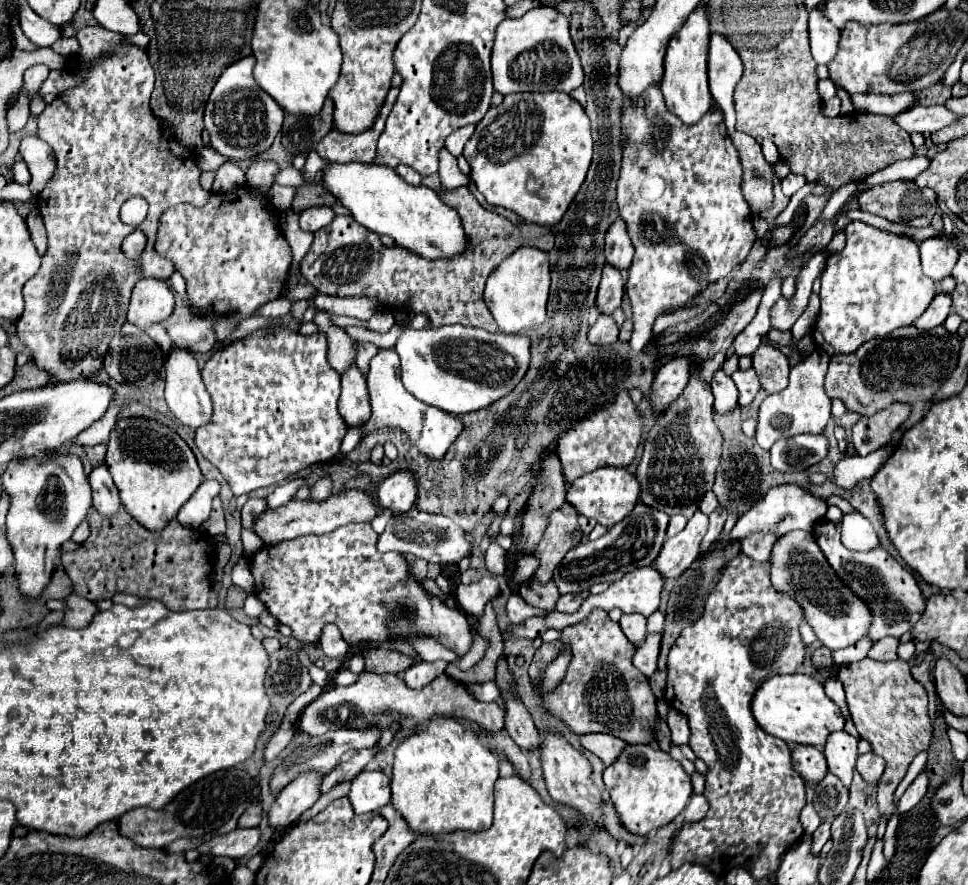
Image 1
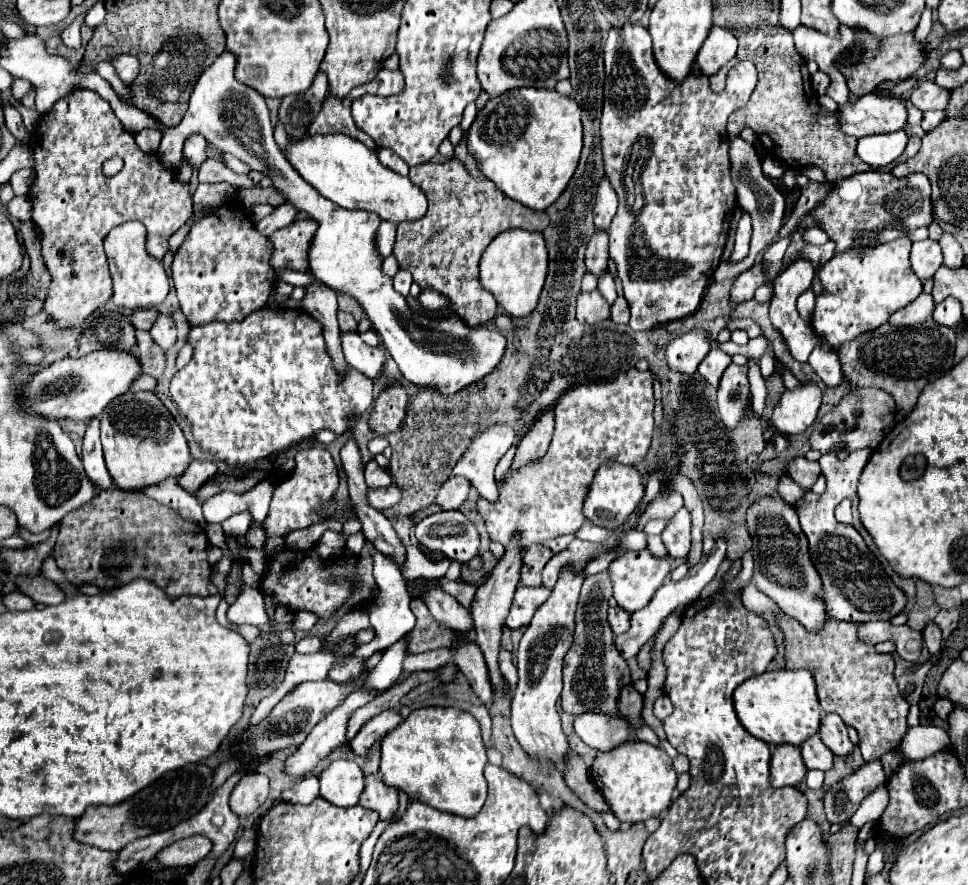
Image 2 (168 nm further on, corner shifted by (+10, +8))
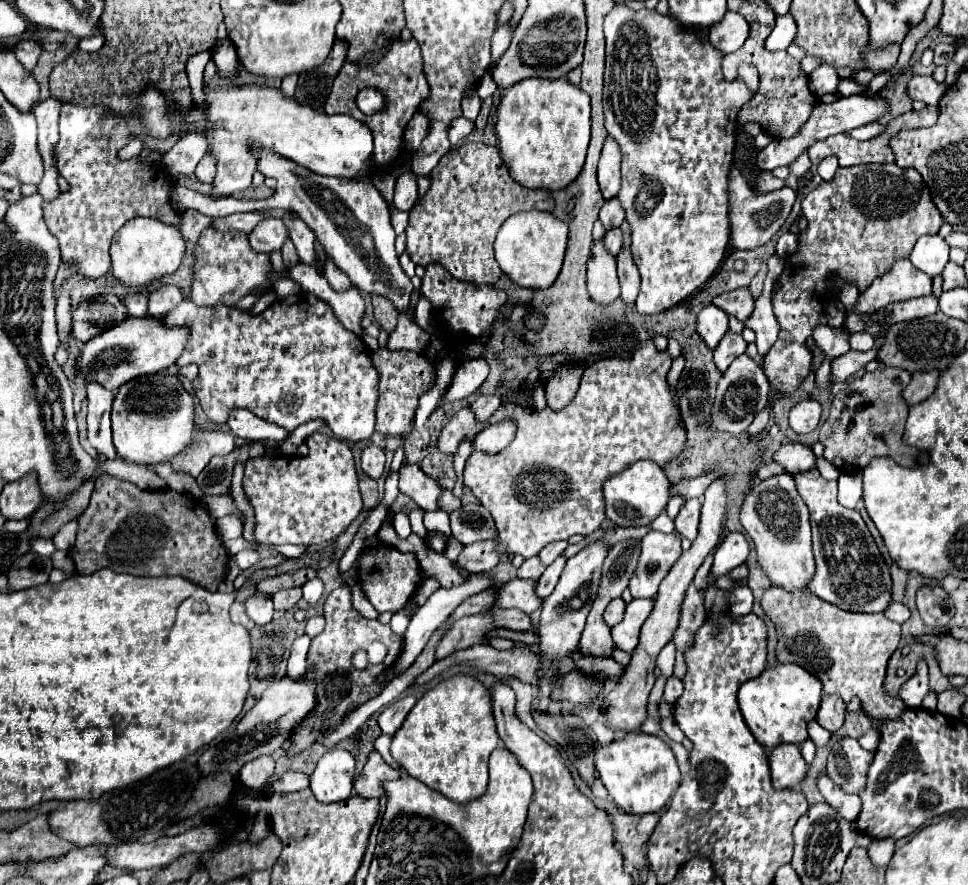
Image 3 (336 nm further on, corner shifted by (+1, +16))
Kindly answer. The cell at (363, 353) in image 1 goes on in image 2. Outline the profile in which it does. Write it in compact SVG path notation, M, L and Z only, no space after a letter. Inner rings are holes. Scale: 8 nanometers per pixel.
M339 308L337 320L339 320L339 326L341 326L343 332L357 332L357 322L355 322L355 318L347 310Z

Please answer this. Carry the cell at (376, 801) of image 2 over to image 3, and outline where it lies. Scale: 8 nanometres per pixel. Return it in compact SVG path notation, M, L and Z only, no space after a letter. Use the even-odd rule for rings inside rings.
M374 750L366 762L366 768L358 774L356 778L356 784L354 784L354 792L358 796L364 796L364 798L384 798L386 792L384 792L384 782L388 780L396 780L404 774L404 770L394 770L390 768L382 758L380 754Z

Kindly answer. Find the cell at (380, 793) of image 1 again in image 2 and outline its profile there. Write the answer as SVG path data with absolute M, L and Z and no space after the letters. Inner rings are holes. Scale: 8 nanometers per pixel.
M333 760L319 774L319 796L335 806L355 806L363 792L363 772L351 760Z

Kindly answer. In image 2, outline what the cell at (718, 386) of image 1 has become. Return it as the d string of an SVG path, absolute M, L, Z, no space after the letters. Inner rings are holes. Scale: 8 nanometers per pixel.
M711 348L711 352L705 356L705 360L699 364L699 374L713 386L717 388L719 386L719 380L725 372L725 368L731 364L731 356L725 354L723 350L719 348Z

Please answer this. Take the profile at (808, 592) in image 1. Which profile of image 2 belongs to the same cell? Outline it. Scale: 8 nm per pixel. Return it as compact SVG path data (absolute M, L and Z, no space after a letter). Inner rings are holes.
M761 496L747 510L747 530L753 540L755 572L753 582L785 614L799 620L807 630L821 630L827 612L821 600L821 580L809 560L807 538L799 526L797 512L779 496Z

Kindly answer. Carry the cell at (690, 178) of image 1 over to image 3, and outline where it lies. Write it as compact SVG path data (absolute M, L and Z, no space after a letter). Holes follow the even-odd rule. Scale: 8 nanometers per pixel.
M614 6L612 12L606 16L604 20L604 34L606 34L606 72L604 72L604 118L606 118L606 130L608 136L614 138L620 144L622 150L622 190L620 190L620 204L626 212L626 222L630 224L630 232L632 232L632 258L634 264L640 270L642 276L642 286L640 286L640 294L636 300L636 308L640 314L660 314L666 312L674 306L678 306L680 302L692 298L698 290L704 288L704 284L712 278L712 274L718 270L720 262L724 260L726 254L726 246L730 240L730 212L728 212L728 174L730 174L730 166L734 162L734 130L736 130L736 116L740 112L740 108L752 100L754 96L750 94L754 90L746 88L744 80L736 80L736 86L732 82L728 82L722 76L720 70L720 62L722 56L720 52L716 52L710 44L704 44L698 34L694 32L684 32L680 30L680 26L670 18L670 16L662 16L656 10L640 10L634 12L630 8L624 6Z

